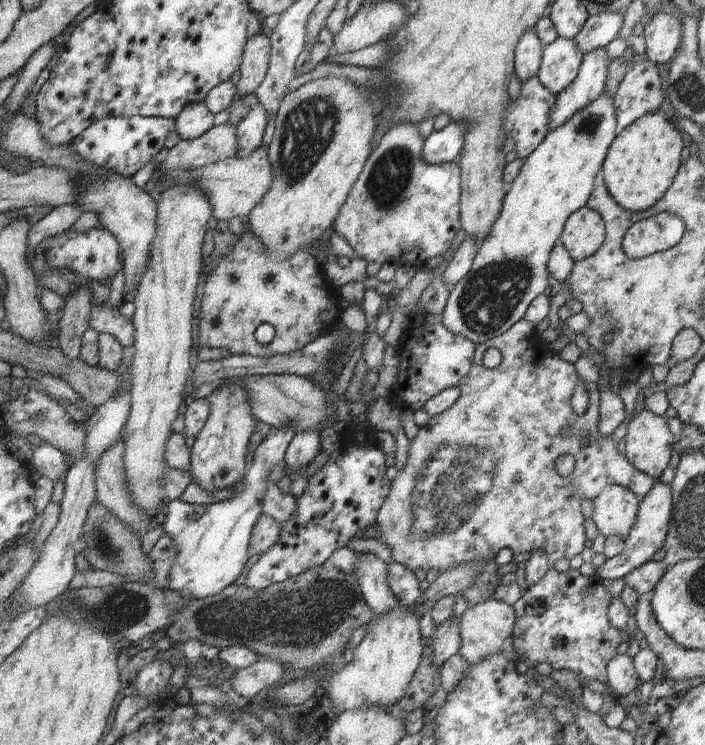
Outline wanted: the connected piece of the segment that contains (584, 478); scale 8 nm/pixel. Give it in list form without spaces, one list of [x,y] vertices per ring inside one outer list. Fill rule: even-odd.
[[[521,318],[512,328],[509,328],[504,334],[488,340],[482,344],[476,346],[476,352],[474,352],[474,358],[472,360],[472,368],[470,372],[460,379],[458,384],[458,390],[461,390],[458,400],[448,407],[448,410],[444,410],[442,414],[432,416],[428,419],[425,426],[420,428],[417,436],[414,440],[411,440],[410,447],[408,450],[407,461],[402,468],[402,470],[397,472],[394,479],[391,480],[390,492],[386,500],[382,503],[380,510],[378,511],[378,516],[376,516],[376,530],[378,530],[378,540],[382,544],[386,544],[390,550],[392,550],[392,560],[396,563],[402,564],[410,570],[423,569],[423,570],[434,570],[435,572],[444,574],[446,570],[450,568],[458,568],[460,564],[466,566],[466,564],[474,564],[474,560],[482,560],[486,562],[486,568],[478,570],[474,582],[470,584],[471,587],[480,588],[482,586],[488,586],[489,583],[494,583],[498,586],[498,579],[500,578],[499,570],[500,567],[496,564],[494,560],[496,554],[502,548],[508,548],[512,550],[513,556],[512,561],[516,564],[522,562],[528,562],[530,556],[536,552],[536,550],[542,550],[548,558],[548,562],[554,566],[556,560],[561,560],[566,558],[571,560],[576,556],[576,554],[582,554],[584,545],[587,540],[587,535],[585,534],[585,521],[587,520],[582,516],[582,510],[580,504],[582,500],[596,500],[596,496],[606,488],[606,485],[620,485],[624,488],[631,490],[640,500],[650,492],[650,488],[654,486],[657,478],[650,478],[648,474],[642,474],[638,472],[628,460],[626,460],[625,454],[618,451],[617,442],[612,436],[602,436],[600,430],[598,430],[599,421],[599,404],[600,404],[600,393],[598,392],[597,383],[590,383],[580,379],[577,374],[575,365],[572,363],[562,360],[559,354],[552,352],[550,349],[546,348],[547,343],[541,338],[541,330],[536,329],[526,318]],[[488,348],[498,348],[502,354],[501,363],[492,368],[485,368],[482,363],[484,352]],[[582,382],[586,386],[586,392],[588,392],[588,408],[582,412],[582,414],[576,414],[570,406],[570,398],[574,394],[574,388],[576,384]],[[567,427],[571,428],[571,432],[568,435],[563,435],[562,430]],[[583,433],[588,438],[588,446],[582,444],[580,434]],[[559,456],[572,456],[575,458],[574,471],[568,476],[561,476],[556,472],[556,460]]]

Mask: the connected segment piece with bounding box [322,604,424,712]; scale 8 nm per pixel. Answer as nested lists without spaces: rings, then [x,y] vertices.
[[[399,604],[396,608],[392,608],[390,612],[380,614],[380,616],[365,624],[366,636],[364,636],[358,648],[353,649],[352,660],[344,664],[332,678],[325,680],[322,684],[323,695],[331,700],[338,711],[346,712],[346,710],[368,708],[368,706],[374,705],[390,708],[404,696],[412,676],[422,662],[421,654],[423,653],[424,638],[420,634],[420,619],[416,612],[412,612],[412,610],[408,610],[408,608]]]

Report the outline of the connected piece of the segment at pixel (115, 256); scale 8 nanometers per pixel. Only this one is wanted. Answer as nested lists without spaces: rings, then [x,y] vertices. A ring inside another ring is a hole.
[[[102,222],[88,231],[76,232],[69,229],[52,237],[54,239],[50,242],[49,247],[43,249],[46,262],[52,268],[69,270],[75,272],[85,281],[96,280],[96,282],[103,284],[109,284],[117,272],[122,269],[122,258],[119,256],[121,252],[120,244],[118,244],[112,232],[108,232],[102,226]]]

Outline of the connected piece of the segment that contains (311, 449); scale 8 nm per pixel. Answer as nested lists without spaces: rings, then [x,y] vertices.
[[[302,430],[298,431],[290,440],[286,448],[285,462],[288,466],[302,468],[308,462],[313,462],[314,458],[321,452],[319,431]]]

